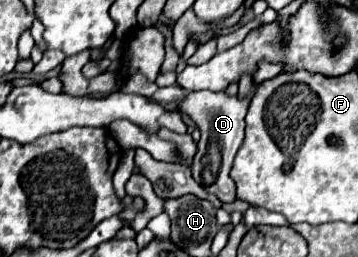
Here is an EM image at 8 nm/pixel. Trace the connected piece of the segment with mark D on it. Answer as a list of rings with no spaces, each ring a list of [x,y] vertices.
[[[196,91],[196,93],[186,93],[182,101],[164,105],[164,109],[168,111],[180,111],[182,115],[188,115],[198,125],[202,137],[192,161],[192,177],[208,193],[214,193],[222,203],[236,201],[236,185],[230,177],[230,169],[232,169],[232,159],[244,139],[244,117],[248,111],[248,103],[250,103],[250,95],[240,97],[240,95],[228,95],[226,91],[218,91],[218,93]]]

